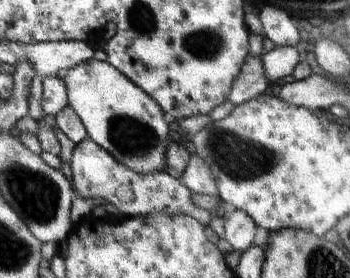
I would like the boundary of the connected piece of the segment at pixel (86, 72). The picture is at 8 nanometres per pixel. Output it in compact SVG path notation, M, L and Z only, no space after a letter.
M99 58L64 72L68 104L82 121L87 137L110 153L123 167L139 175L160 172L166 166L170 126L158 103L117 68Z

